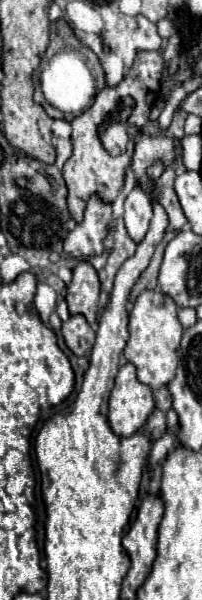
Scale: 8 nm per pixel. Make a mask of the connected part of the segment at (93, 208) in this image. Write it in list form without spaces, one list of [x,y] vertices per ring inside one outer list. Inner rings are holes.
[[[97,196],[87,202],[85,218],[65,238],[63,252],[73,258],[91,258],[103,254],[103,240],[107,236],[107,220],[111,218],[111,206],[103,204]]]

